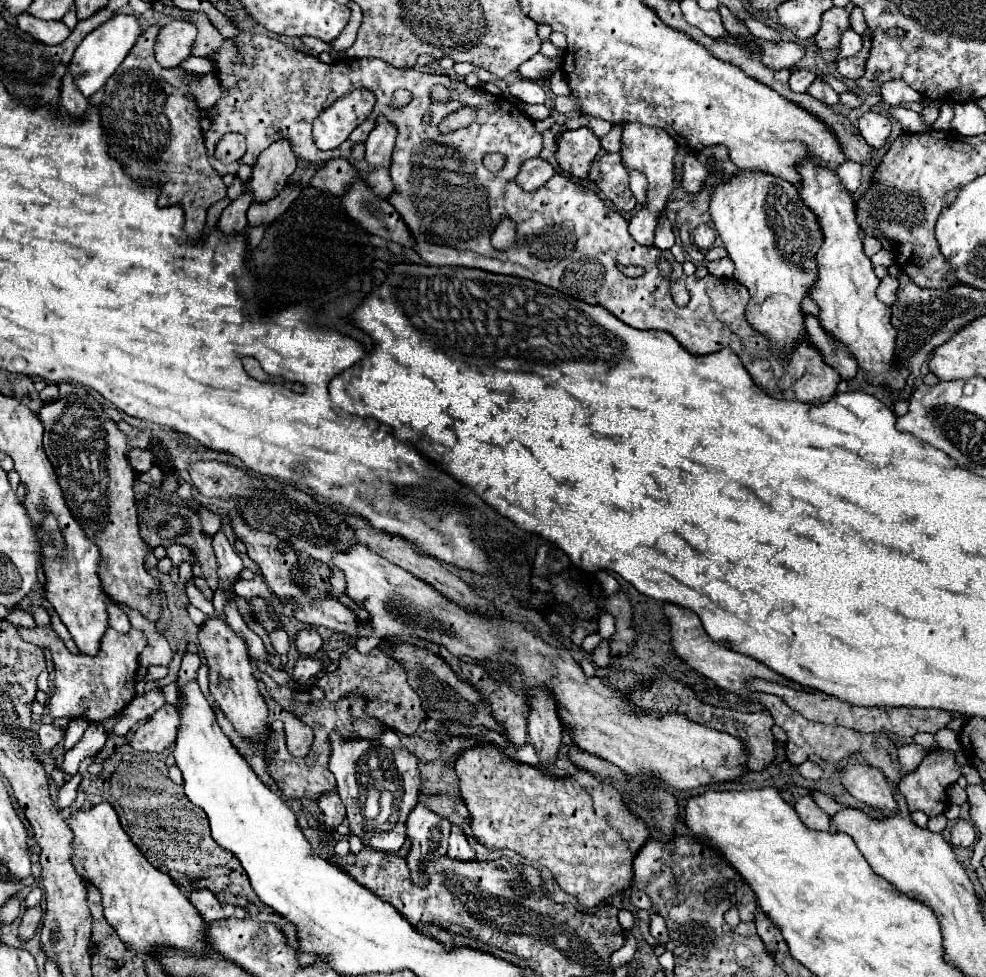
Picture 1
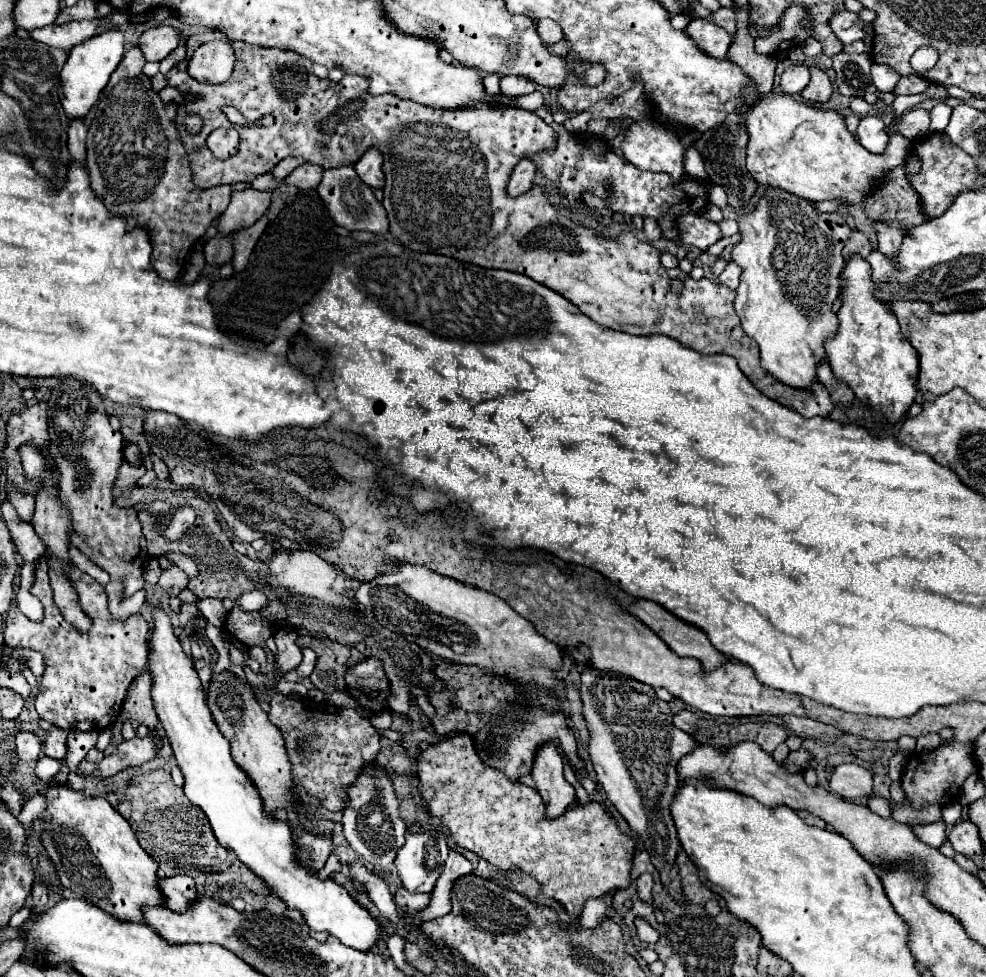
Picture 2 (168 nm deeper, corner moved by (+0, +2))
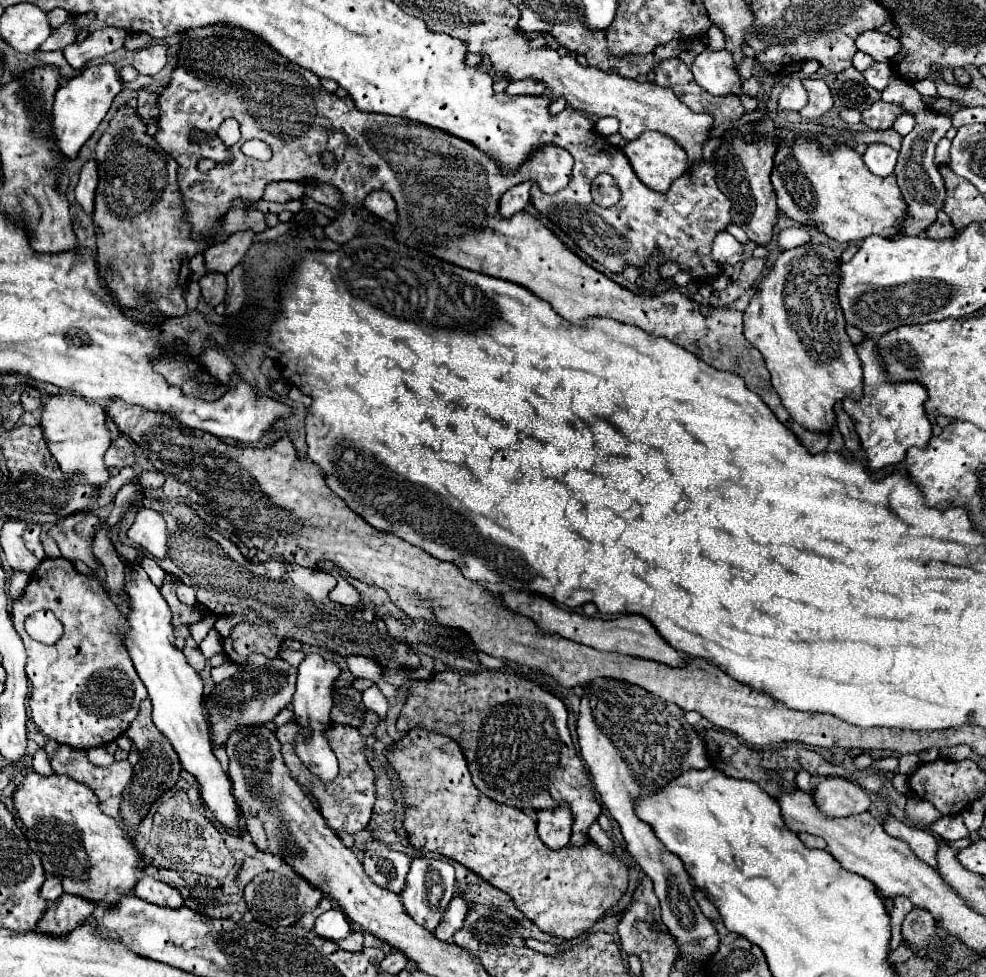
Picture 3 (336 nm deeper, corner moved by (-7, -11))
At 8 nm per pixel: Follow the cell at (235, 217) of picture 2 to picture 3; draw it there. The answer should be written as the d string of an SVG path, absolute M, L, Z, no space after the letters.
M245 229L245 231L233 233L227 241L213 243L205 251L207 269L219 271L219 273L229 273L243 259L243 255L249 251L249 247L253 245L253 237L255 237L255 231Z

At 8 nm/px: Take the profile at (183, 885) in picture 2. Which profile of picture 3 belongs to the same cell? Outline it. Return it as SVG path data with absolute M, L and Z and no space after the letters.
M145 875L137 881L135 895L147 903L153 903L159 907L169 907L169 909L183 907L183 895L175 887L161 883L161 881L155 881L149 875Z

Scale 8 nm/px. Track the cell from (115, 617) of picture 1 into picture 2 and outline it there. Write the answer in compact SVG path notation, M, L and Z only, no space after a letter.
M108 582L106 594L108 594L108 608L116 620L124 620L140 612L144 604L144 590L136 592L134 596L124 596L124 586L120 582Z

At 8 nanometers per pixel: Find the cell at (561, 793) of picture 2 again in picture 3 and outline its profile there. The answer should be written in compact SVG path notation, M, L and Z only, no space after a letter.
M567 803L553 809L541 809L537 817L537 833L547 847L559 849L569 843L573 817Z

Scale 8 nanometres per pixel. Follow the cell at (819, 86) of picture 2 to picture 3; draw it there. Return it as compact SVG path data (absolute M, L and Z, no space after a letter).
M803 79L805 89L809 91L809 103L799 111L805 119L819 119L833 107L833 97L823 79Z

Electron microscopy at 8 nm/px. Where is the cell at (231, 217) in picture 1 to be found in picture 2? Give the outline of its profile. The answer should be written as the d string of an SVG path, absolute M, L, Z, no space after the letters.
M214 236L204 246L204 258L210 266L224 266L232 260L232 238L230 236Z

